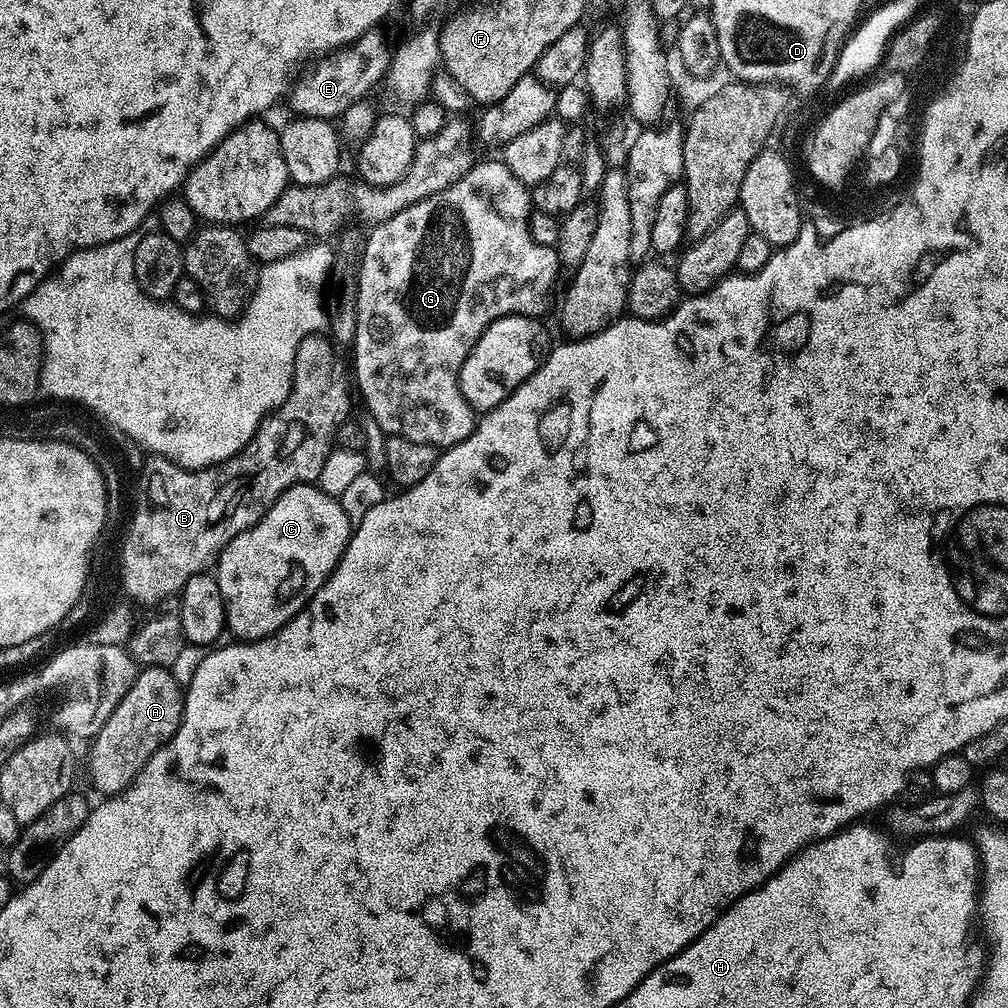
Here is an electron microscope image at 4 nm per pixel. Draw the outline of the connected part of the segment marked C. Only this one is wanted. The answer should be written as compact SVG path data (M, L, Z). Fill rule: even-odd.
M315 483L295 484L282 493L254 527L238 534L225 546L214 565L214 575L226 606L227 631L240 642L264 640L305 611L313 593L328 581L344 557L352 529L339 499L326 494Z

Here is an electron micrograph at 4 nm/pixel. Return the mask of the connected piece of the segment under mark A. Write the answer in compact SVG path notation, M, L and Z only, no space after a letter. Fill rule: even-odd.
M144 668L137 671L126 698L114 706L106 726L92 737L88 752L88 780L101 797L118 796L134 782L146 762L178 730L184 717L185 689L168 668Z

